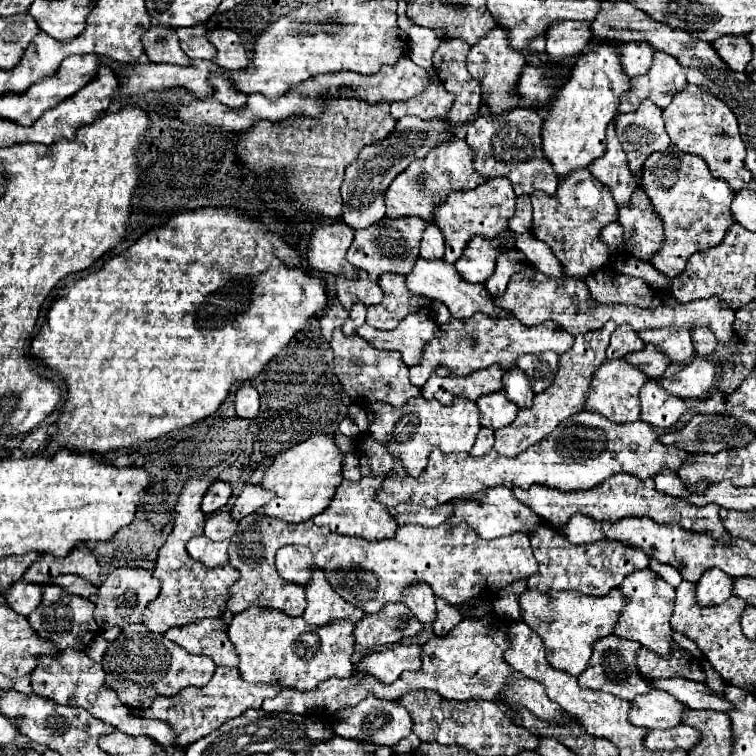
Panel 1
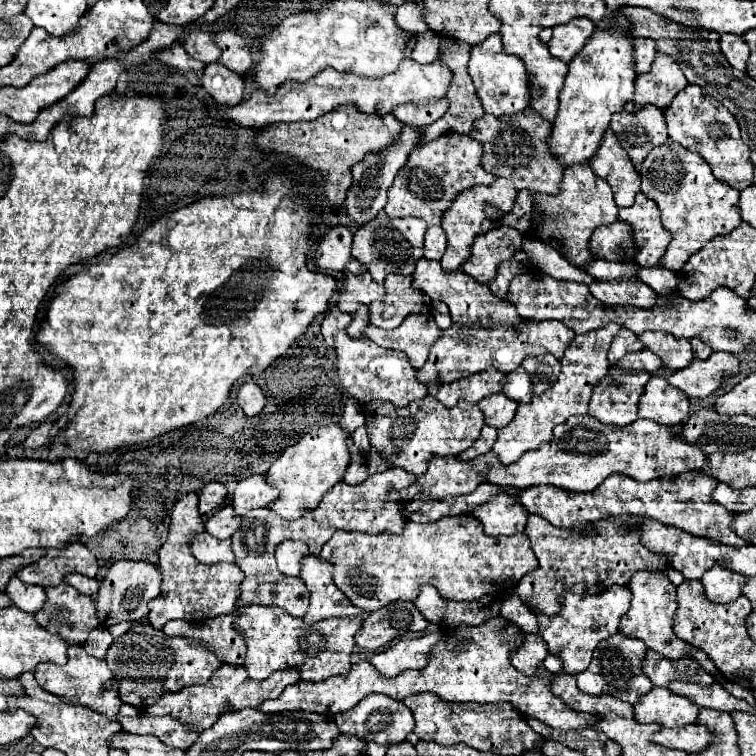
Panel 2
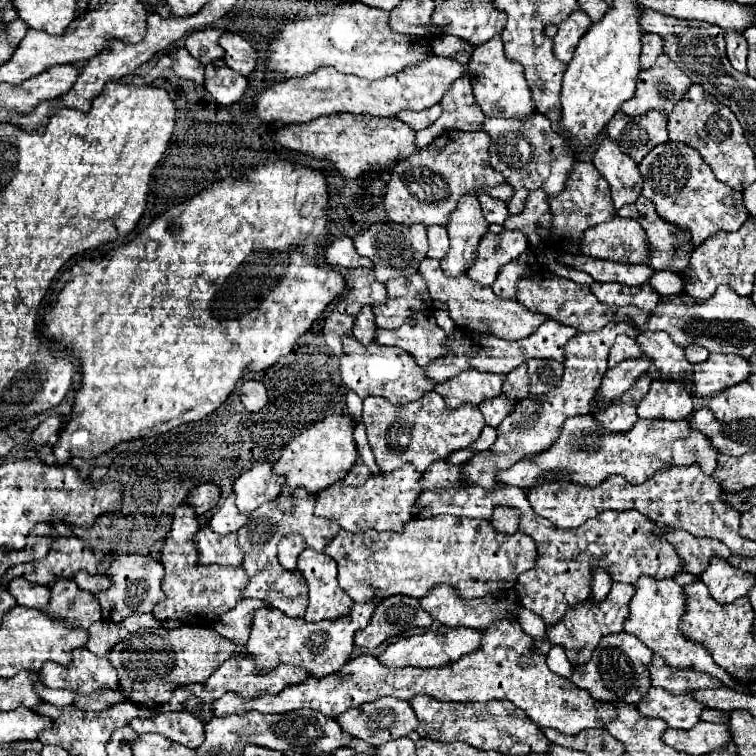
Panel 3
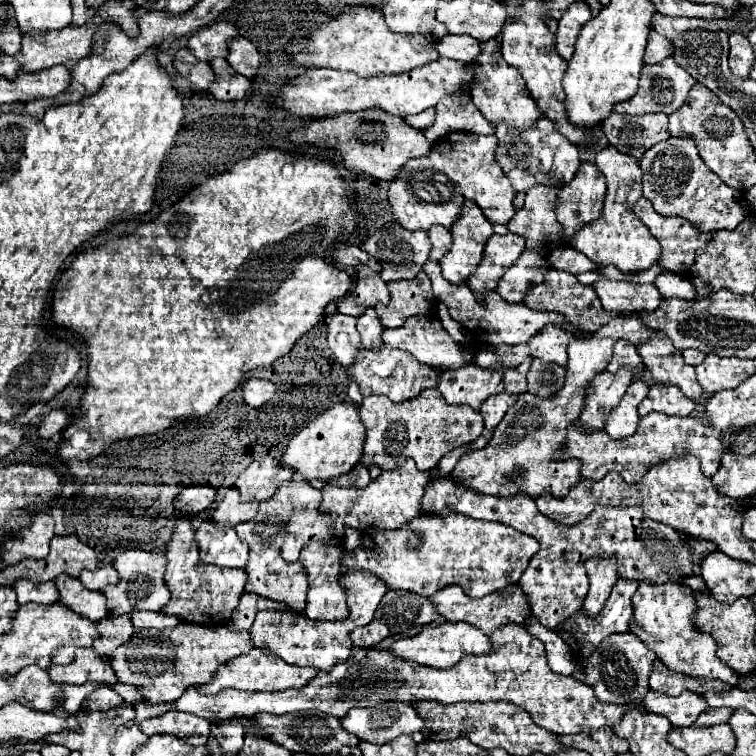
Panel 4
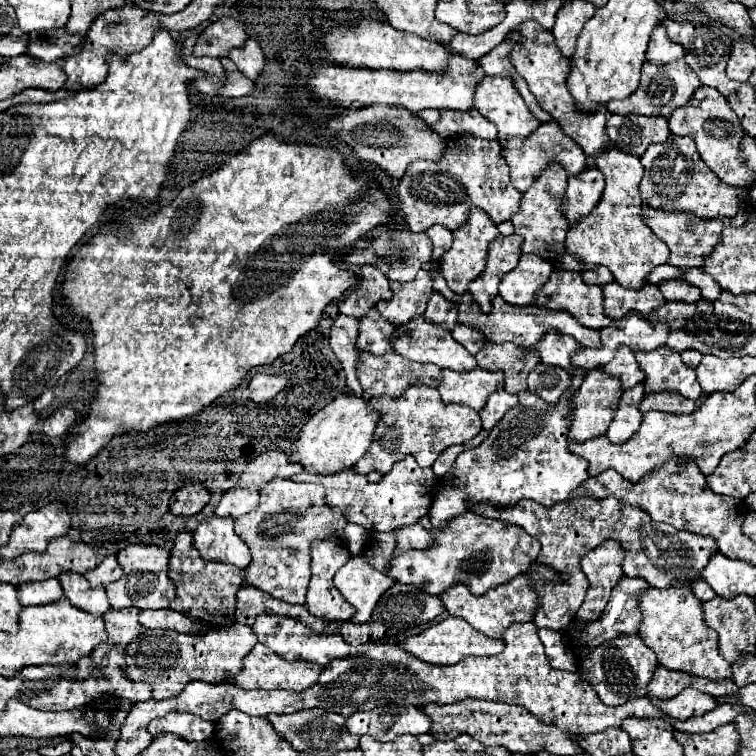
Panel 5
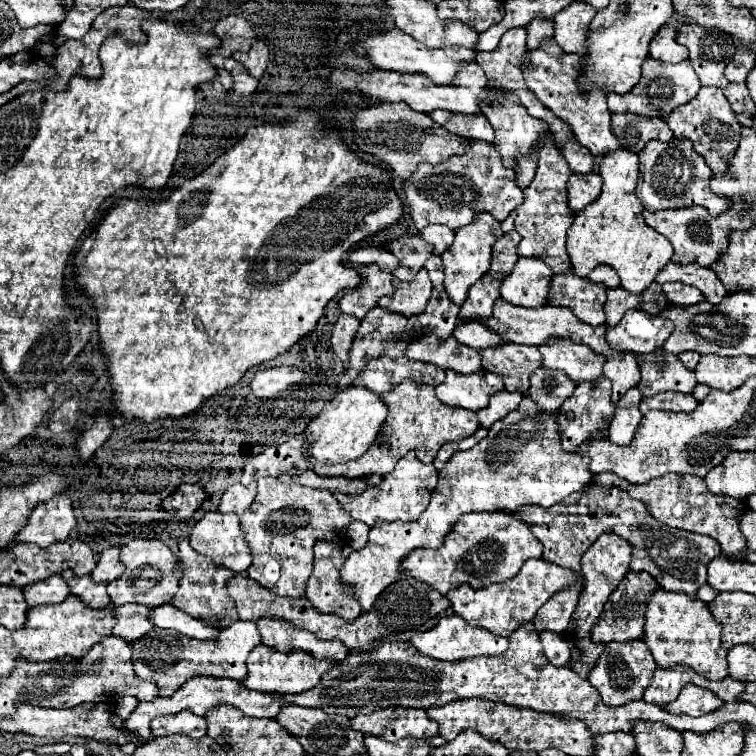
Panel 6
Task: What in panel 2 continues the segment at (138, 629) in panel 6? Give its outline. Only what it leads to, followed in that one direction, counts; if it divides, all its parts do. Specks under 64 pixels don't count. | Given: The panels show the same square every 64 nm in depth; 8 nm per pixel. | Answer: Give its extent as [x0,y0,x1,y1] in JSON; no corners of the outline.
[84,628,112,658]

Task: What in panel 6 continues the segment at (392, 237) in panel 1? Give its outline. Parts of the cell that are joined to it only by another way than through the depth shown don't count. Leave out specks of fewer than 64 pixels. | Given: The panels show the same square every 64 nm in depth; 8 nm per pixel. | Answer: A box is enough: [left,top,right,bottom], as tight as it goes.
[382,236,434,282]

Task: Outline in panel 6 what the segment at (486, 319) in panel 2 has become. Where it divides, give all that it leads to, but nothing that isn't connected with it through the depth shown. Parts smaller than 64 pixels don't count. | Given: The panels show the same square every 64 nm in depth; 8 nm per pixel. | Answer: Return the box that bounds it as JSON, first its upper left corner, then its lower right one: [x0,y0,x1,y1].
[480,298,620,358]

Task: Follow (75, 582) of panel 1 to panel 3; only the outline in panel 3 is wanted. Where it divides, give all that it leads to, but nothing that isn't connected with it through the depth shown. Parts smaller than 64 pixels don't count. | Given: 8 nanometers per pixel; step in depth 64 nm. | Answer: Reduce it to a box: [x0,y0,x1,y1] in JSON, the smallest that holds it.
[72,572,110,594]

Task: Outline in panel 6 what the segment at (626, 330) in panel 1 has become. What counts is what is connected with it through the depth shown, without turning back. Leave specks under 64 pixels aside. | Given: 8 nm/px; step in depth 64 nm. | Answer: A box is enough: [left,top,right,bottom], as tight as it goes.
[604,352,640,404]

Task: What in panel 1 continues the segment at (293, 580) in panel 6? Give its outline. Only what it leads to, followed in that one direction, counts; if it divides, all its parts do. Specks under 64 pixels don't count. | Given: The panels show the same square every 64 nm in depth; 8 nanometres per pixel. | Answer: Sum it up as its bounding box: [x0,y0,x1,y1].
[226,514,330,618]

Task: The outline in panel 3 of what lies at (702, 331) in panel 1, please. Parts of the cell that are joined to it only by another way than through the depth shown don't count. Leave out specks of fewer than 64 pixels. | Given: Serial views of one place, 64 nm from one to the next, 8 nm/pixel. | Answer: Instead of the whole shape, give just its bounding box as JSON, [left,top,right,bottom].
[686,344,710,364]

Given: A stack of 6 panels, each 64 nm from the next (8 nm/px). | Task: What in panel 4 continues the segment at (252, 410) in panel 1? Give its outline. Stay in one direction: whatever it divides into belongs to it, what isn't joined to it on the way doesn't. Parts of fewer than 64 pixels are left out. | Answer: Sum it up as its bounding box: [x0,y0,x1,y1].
[242,378,276,408]

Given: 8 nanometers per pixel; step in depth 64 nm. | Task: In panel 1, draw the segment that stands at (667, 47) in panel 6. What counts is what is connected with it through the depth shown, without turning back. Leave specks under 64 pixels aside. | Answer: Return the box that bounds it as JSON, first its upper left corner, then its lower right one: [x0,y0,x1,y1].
[620,42,652,78]

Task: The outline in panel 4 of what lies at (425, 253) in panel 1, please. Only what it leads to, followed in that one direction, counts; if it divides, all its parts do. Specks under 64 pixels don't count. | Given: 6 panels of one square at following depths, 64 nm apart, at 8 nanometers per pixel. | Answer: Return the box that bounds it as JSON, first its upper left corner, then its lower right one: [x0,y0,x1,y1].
[428,226,452,260]

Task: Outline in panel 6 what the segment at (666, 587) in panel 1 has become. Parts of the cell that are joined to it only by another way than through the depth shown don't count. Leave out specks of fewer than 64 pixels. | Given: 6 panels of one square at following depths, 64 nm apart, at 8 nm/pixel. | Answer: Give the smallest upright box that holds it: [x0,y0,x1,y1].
[644,592,728,680]

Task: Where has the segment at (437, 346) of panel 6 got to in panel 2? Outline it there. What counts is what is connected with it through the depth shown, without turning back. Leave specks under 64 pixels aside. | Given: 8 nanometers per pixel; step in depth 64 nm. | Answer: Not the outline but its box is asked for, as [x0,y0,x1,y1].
[364,314,442,370]

